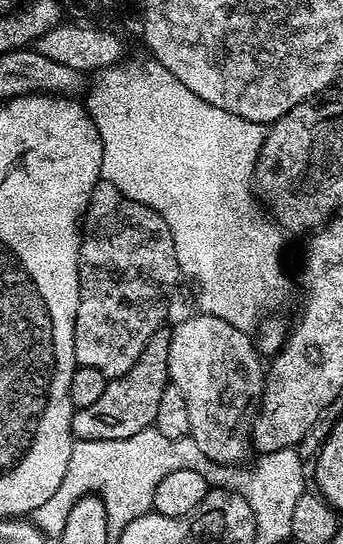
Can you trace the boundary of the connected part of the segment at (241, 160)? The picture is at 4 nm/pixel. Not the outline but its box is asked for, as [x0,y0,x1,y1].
[86,59,284,331]

